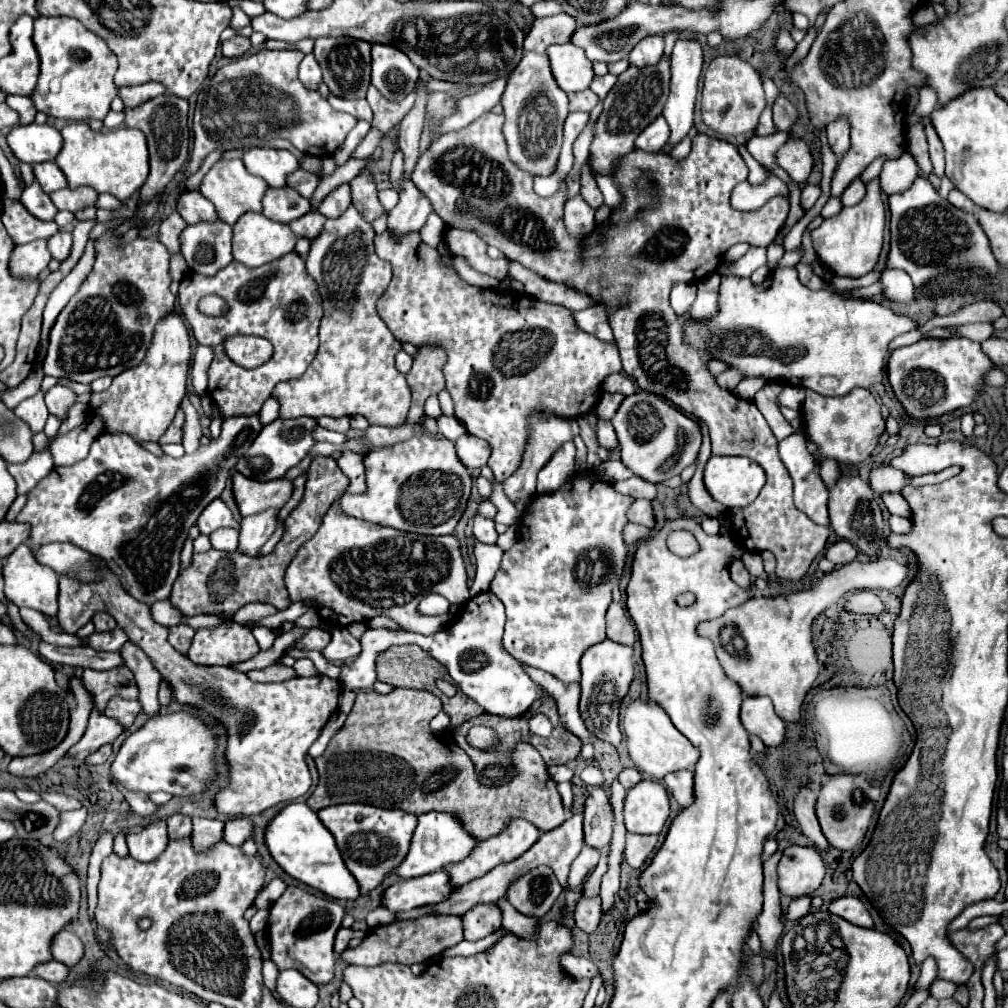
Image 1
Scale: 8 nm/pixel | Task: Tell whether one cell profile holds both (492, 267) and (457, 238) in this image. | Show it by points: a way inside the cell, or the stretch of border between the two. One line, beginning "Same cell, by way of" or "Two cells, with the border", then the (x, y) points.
Same cell, by way of (472, 255)

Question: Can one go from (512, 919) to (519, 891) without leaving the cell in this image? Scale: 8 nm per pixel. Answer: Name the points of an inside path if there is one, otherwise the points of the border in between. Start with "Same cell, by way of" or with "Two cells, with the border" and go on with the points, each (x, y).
Two cells, with the border (506, 896), (510, 906), (513, 906), (519, 913), (538, 919)

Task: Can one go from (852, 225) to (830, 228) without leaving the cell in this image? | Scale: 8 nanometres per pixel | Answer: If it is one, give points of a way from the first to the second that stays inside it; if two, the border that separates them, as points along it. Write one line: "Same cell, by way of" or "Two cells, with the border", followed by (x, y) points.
Same cell, by way of (840, 232)

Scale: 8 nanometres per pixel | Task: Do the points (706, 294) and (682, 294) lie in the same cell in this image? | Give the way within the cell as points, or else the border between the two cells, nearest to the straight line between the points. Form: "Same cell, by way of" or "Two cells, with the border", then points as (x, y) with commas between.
Two cells, with the border (687, 315), (688, 310), (693, 306), (693, 303), (696, 299), (696, 284)

